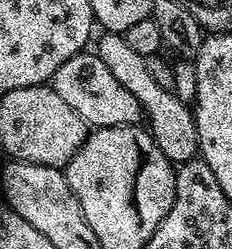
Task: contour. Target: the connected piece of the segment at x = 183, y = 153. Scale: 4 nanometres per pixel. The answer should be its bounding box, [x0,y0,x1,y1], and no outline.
[96,31,199,166]

